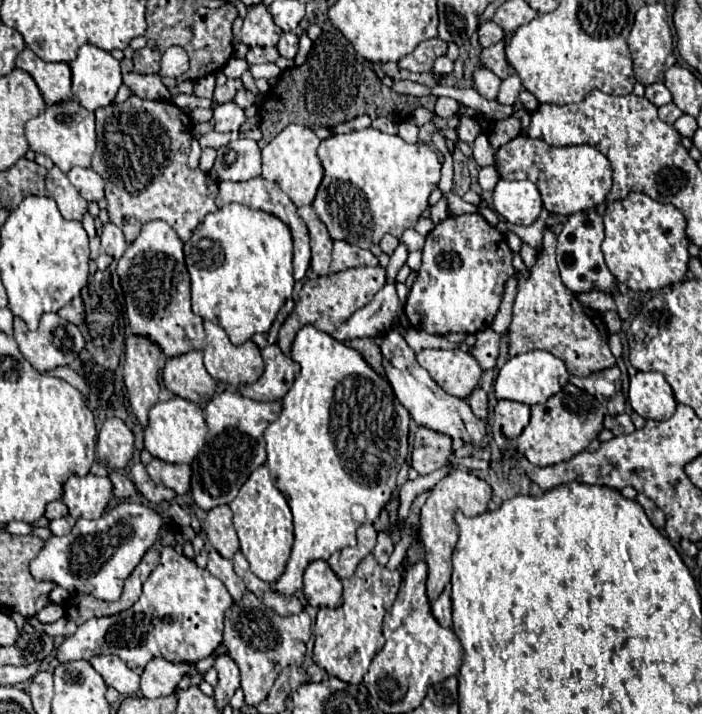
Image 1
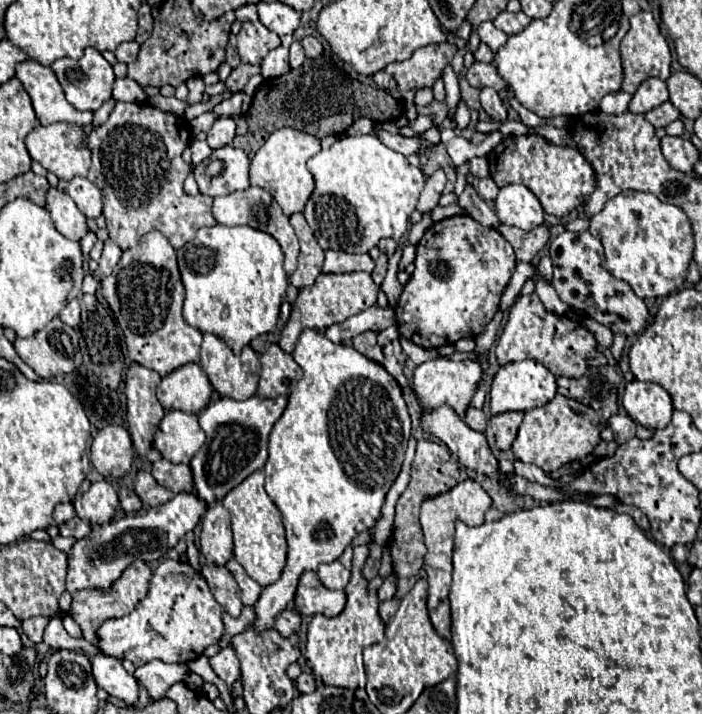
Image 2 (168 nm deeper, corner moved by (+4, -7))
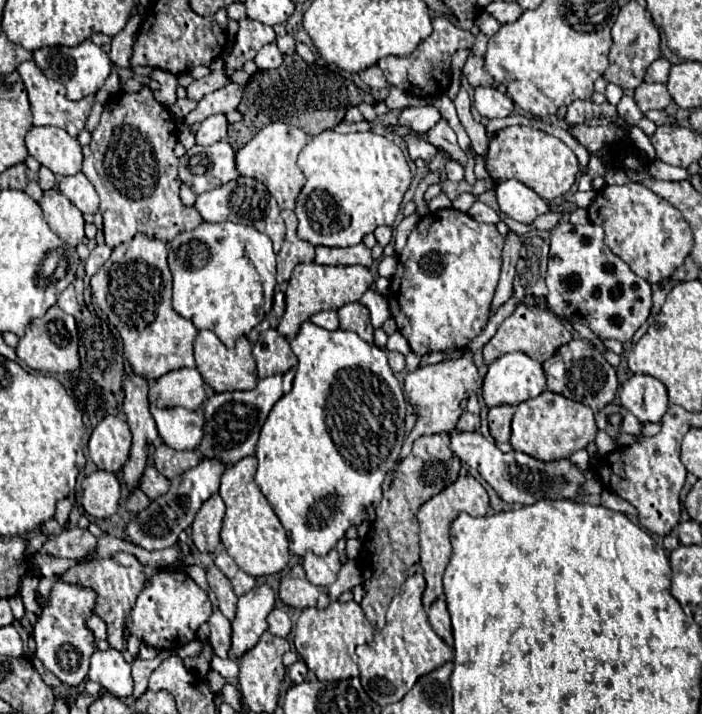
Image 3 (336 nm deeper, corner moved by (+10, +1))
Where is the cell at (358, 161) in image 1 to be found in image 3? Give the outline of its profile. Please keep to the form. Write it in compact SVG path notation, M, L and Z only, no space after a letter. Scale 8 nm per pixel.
M323 131L303 147L297 165L307 177L307 183L301 189L295 207L295 215L299 219L297 235L315 247L317 245L353 247L361 243L367 233L373 233L379 225L391 227L399 213L401 199L413 181L405 153L393 141L373 131L355 131L355 133Z

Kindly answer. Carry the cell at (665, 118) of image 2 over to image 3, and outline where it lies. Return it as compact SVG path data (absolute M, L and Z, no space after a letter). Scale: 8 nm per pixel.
M641 83L635 89L635 101L639 105L639 109L651 111L651 109L667 109L669 103L673 101L667 87L661 83Z

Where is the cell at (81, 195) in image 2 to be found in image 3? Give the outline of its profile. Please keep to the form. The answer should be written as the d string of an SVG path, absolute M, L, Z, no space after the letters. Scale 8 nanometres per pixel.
M83 173L63 177L59 183L59 189L79 211L83 211L83 213L95 213L97 211L97 207L99 207L97 191Z

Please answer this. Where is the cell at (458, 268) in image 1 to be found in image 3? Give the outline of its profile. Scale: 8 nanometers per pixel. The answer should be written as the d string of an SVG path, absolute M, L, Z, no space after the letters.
M441 209L437 213L427 213L425 217L421 217L419 225L413 229L413 233L407 239L407 245L399 253L399 267L397 267L395 275L391 277L391 285L389 285L389 293L387 293L387 303L389 303L391 315L393 315L395 323L397 323L397 329L409 341L413 353L425 355L425 353L431 353L431 351L445 351L449 347L463 347L463 345L467 345L471 339L475 339L481 333L481 329L487 323L489 305L491 305L491 299L493 299L493 293L495 293L495 287L497 287L497 281L499 281L499 273L501 273L501 251L503 251L503 245L505 245L505 239L499 235L495 225L479 223L473 217L469 217L467 213L463 213L463 211Z

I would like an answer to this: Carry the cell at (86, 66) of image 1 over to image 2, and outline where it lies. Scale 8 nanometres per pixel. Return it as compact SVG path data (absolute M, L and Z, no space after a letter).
M87 47L85 55L81 59L71 59L71 57L63 57L51 63L53 73L57 75L67 101L79 109L79 111L97 111L105 101L111 99L111 89L113 89L113 67L105 61L105 57L97 51Z

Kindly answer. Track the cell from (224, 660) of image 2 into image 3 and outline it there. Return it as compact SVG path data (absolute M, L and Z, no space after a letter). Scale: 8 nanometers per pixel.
M213 611L209 619L211 635L209 635L209 645L213 647L213 653L221 659L229 657L231 649L231 623L221 611Z

